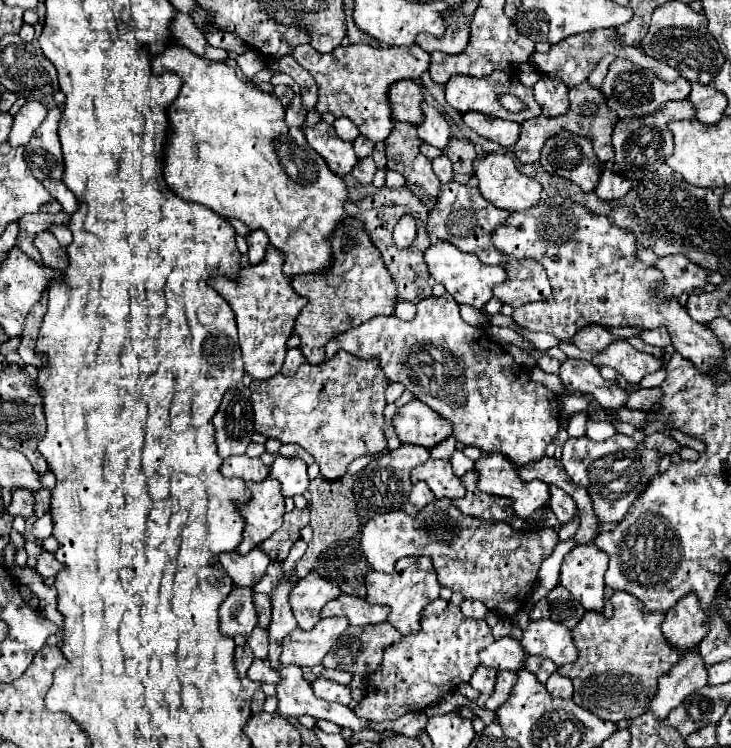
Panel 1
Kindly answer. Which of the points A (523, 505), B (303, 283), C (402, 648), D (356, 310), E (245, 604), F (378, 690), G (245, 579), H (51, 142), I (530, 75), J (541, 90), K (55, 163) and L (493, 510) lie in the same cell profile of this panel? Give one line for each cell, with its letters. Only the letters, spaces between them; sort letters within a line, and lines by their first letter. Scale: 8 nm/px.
A
B D
C F
E
G
H K
I
J
L

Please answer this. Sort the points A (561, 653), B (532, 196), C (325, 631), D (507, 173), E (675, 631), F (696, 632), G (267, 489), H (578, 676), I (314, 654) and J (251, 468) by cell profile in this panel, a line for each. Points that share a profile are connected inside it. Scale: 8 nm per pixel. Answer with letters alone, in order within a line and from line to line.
A
B D
C I
E F
G
H
J

